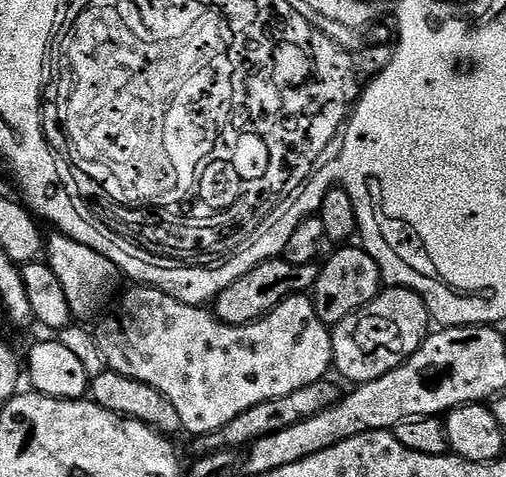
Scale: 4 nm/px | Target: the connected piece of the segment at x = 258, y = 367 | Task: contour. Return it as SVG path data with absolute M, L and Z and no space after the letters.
M132 286L132 289L128 293L126 292L119 297L118 303L111 311L99 317L98 323L95 325L97 328L94 329L96 349L100 351L105 365L111 371L122 374L126 378L134 378L138 382L146 382L146 386L154 386L154 390L166 394L166 398L170 398L170 403L174 405L174 410L178 410L181 429L185 433L187 431L192 432L191 435L193 437L204 436L208 432L222 430L222 426L226 426L226 422L231 422L233 418L238 418L238 414L250 410L250 406L258 406L258 402L282 398L282 394L294 394L294 390L302 390L302 386L306 386L310 382L318 382L325 379L333 367L332 333L329 325L324 324L322 318L318 318L312 301L307 295L301 294L286 298L272 312L263 316L261 320L255 320L252 324L224 324L221 320L217 320L211 311L194 304L183 304L181 300L175 300L170 294L162 291L161 288Z

